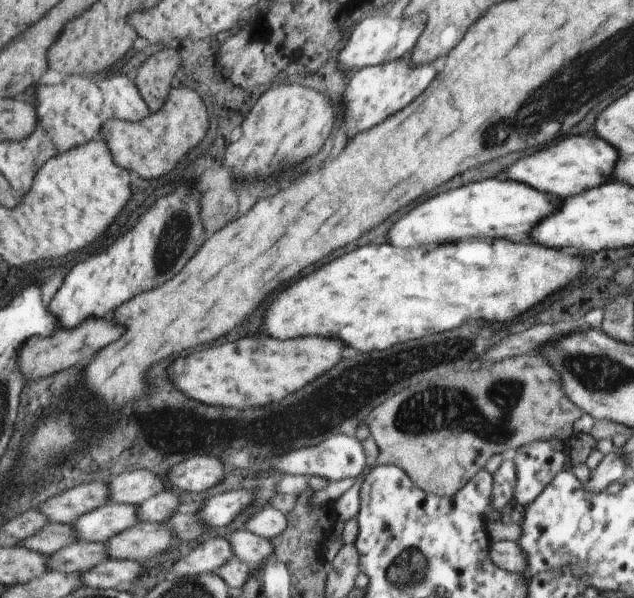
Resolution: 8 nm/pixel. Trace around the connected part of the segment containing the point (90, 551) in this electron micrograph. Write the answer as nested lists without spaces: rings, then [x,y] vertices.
[[[77,541],[70,546],[64,546],[50,554],[48,558],[48,571],[58,571],[64,574],[86,572],[100,562],[108,559],[108,544],[102,542]]]

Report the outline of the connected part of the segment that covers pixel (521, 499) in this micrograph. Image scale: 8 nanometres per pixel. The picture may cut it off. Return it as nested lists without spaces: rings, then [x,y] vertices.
[[[550,438],[550,440],[536,440],[536,442],[528,442],[524,446],[520,446],[517,450],[510,450],[511,459],[516,464],[516,490],[514,490],[514,498],[518,504],[526,506],[530,505],[540,494],[542,494],[550,482],[563,471],[566,458],[569,458],[569,451],[560,442],[560,438]]]

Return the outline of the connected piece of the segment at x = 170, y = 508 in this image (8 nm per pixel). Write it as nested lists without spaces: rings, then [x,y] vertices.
[[[173,490],[158,492],[156,496],[150,496],[142,504],[138,504],[138,523],[156,522],[166,523],[179,510],[180,505],[187,502],[183,494],[176,494]]]

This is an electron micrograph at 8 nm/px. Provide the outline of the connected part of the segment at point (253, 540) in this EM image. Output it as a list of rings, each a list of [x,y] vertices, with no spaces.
[[[237,527],[237,530],[232,531],[230,534],[226,532],[225,537],[226,540],[230,542],[230,546],[232,546],[234,557],[238,558],[241,562],[244,562],[250,568],[264,565],[266,560],[268,560],[268,556],[274,552],[274,546],[270,544],[270,539],[258,536],[245,529],[242,530]]]

